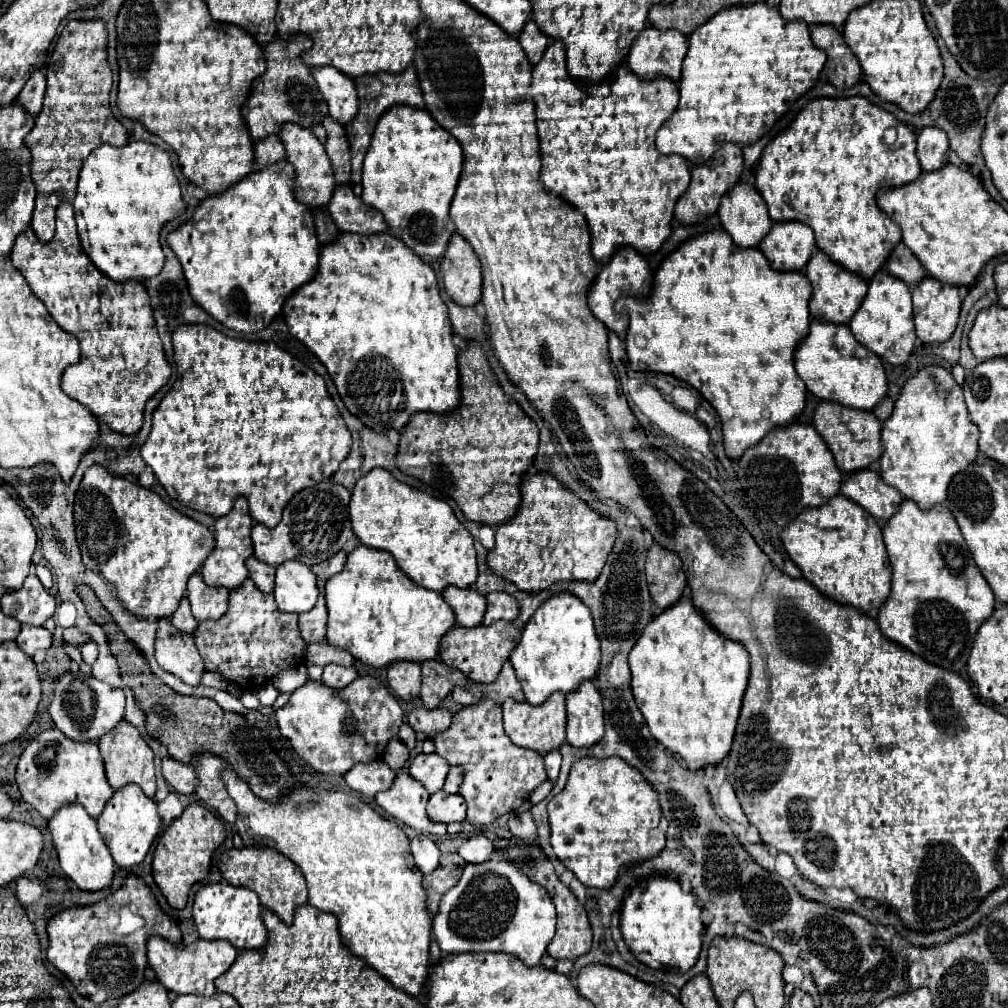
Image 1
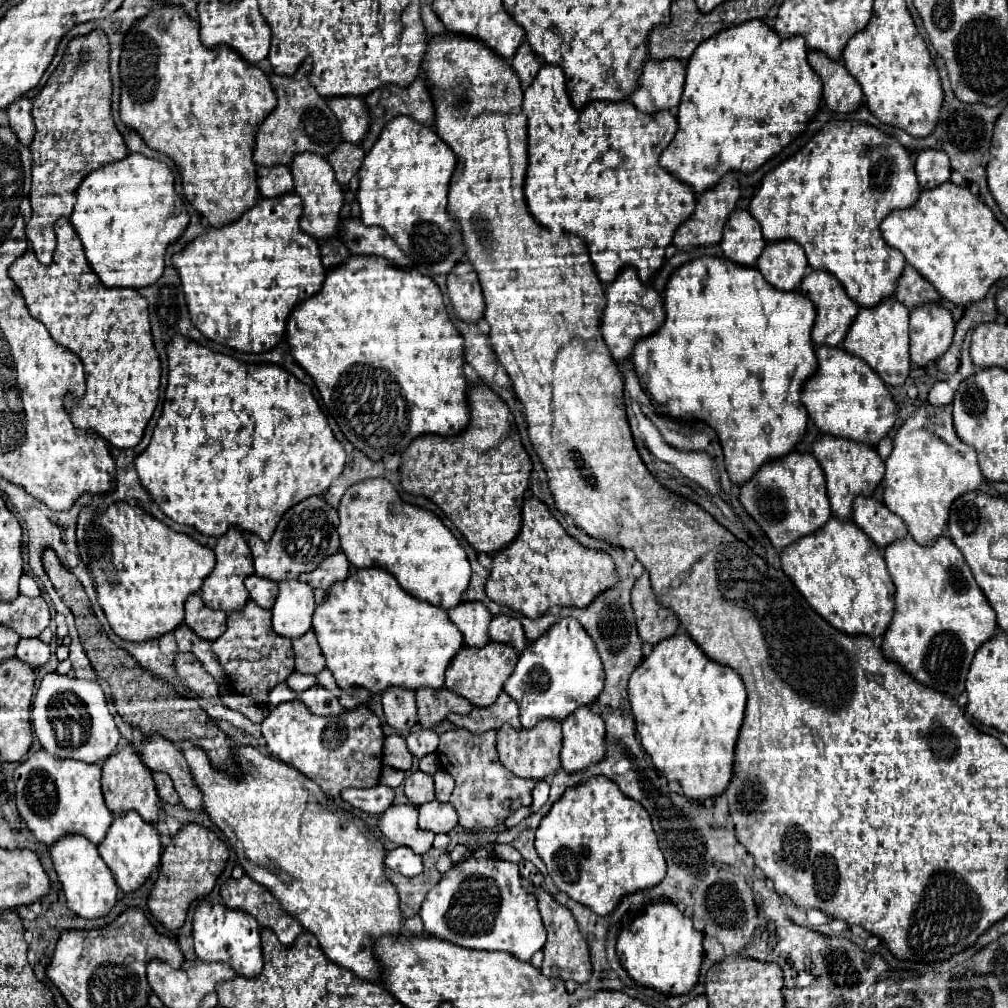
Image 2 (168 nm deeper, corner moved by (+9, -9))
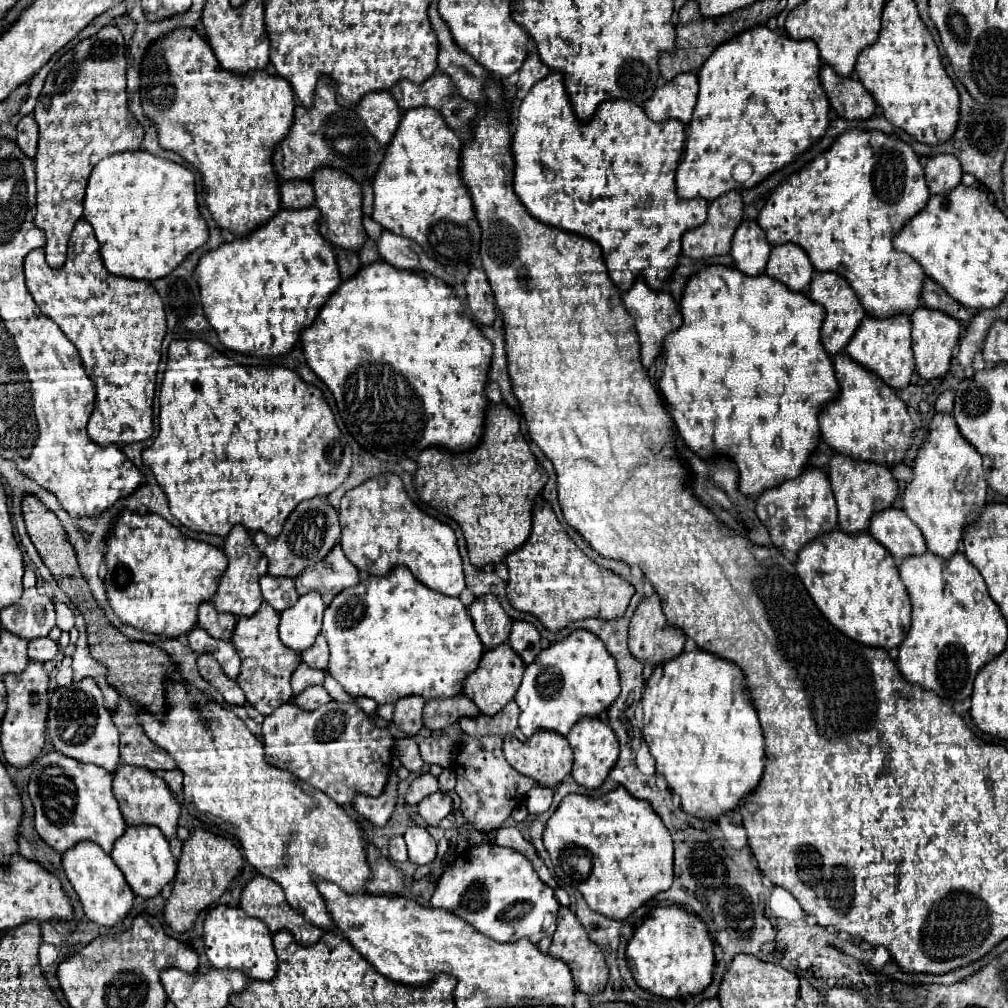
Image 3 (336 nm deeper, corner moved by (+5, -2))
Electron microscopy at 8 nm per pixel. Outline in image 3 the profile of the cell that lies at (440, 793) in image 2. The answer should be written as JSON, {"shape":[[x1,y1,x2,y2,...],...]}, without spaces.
{"shape":[[445,768,445,770,441,772,441,776,439,776,439,786,441,786,443,792,449,792,449,790,455,788,455,774,453,774,451,768]]}

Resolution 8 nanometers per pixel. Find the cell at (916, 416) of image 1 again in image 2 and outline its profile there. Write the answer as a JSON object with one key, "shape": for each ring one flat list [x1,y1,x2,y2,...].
{"shape":[[923,403,921,409,897,431,893,453,885,461,885,505,905,521,911,537,919,545,931,545,941,537,953,501,963,493,977,491,985,483,975,449,955,435,951,409,951,405,941,407]]}

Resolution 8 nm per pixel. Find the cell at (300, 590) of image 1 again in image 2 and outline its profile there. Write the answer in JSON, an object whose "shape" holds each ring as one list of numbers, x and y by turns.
{"shape":[[281,581,273,611,273,631,287,639,297,639,311,629,315,611,313,589,303,581]]}

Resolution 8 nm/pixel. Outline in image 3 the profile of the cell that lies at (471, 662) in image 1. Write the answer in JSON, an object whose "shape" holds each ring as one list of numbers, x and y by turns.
{"shape":[[501,644,501,646,495,646,493,650,485,650,485,654,481,656,481,664,477,670,473,670,471,674,467,674,465,682,463,682,463,694,473,700,481,714,497,714,509,700,513,700,517,688,519,688,519,682,521,682,521,676,523,676,523,670,525,670,525,664,521,660,521,656,511,650,509,644]]}

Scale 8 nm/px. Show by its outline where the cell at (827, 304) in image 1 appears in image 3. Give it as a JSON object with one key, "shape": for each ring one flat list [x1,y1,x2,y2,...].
{"shape":[[815,272,813,282,809,284,809,298,813,298,815,302,819,302,825,308,825,320,821,326,821,342,823,342,825,350,829,354,843,352,847,342,851,340,853,332,857,330,859,322,865,316,865,310,859,304,857,296,853,294,849,282,845,282,845,278,841,278,839,274,833,274,833,272]]}

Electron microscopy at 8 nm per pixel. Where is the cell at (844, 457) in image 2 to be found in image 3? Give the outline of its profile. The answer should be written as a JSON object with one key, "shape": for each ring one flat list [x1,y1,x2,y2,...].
{"shape":[[837,452,833,454,829,462,829,480,831,480,831,488,837,500,837,508,839,508,839,526,847,534,865,532,869,526,871,514,889,508,899,494,897,482,885,464,855,460,851,456,837,454]]}

